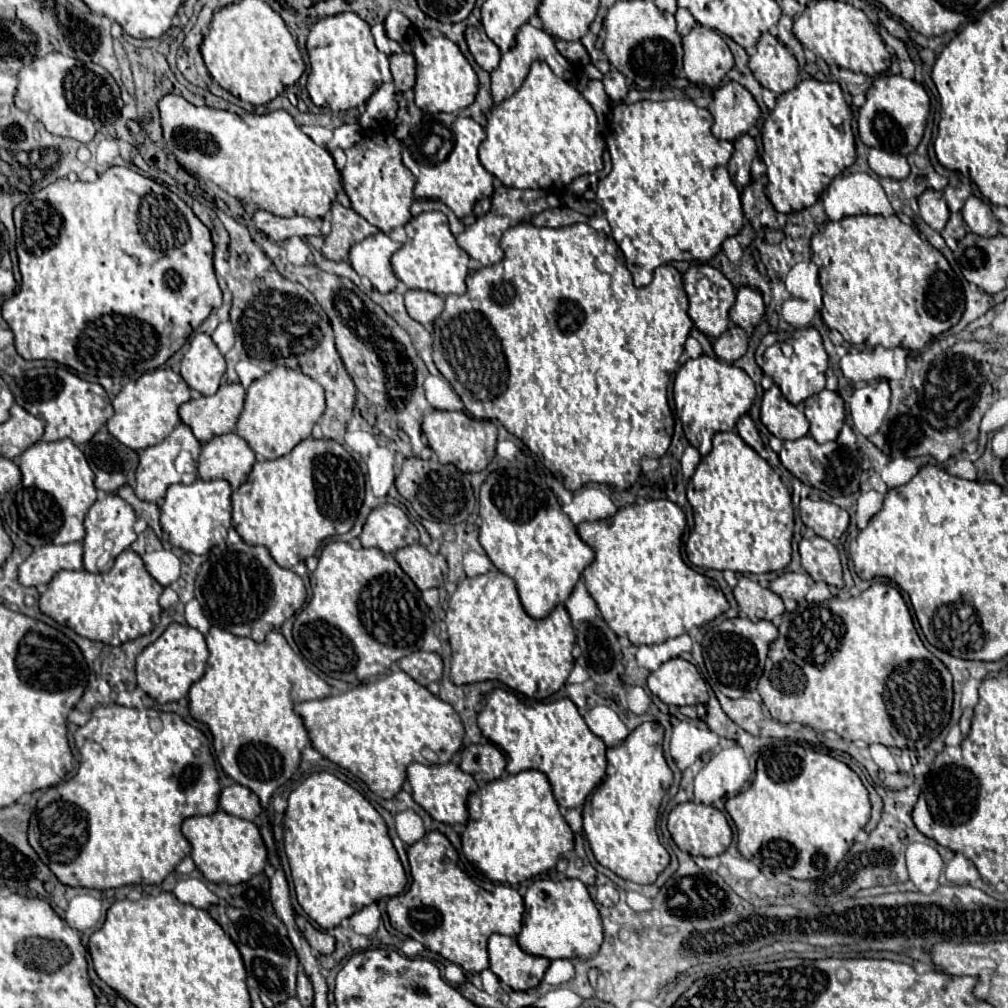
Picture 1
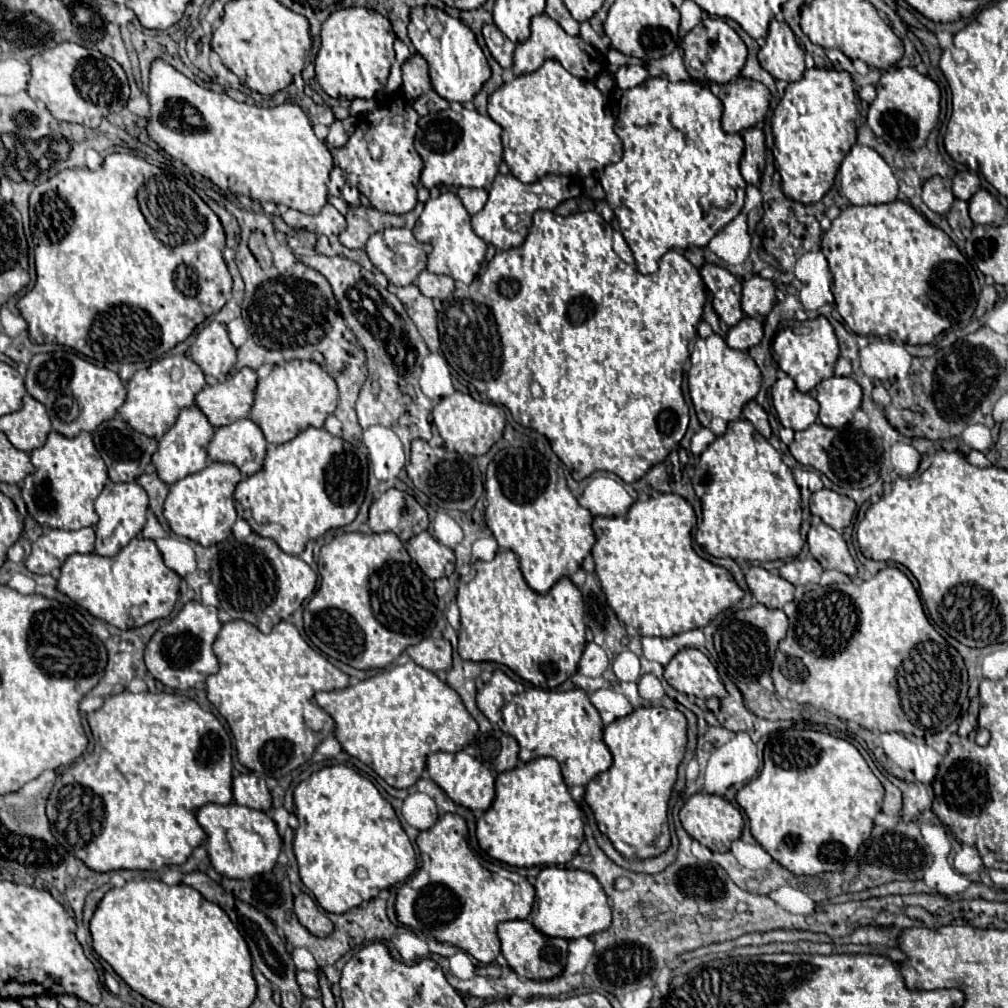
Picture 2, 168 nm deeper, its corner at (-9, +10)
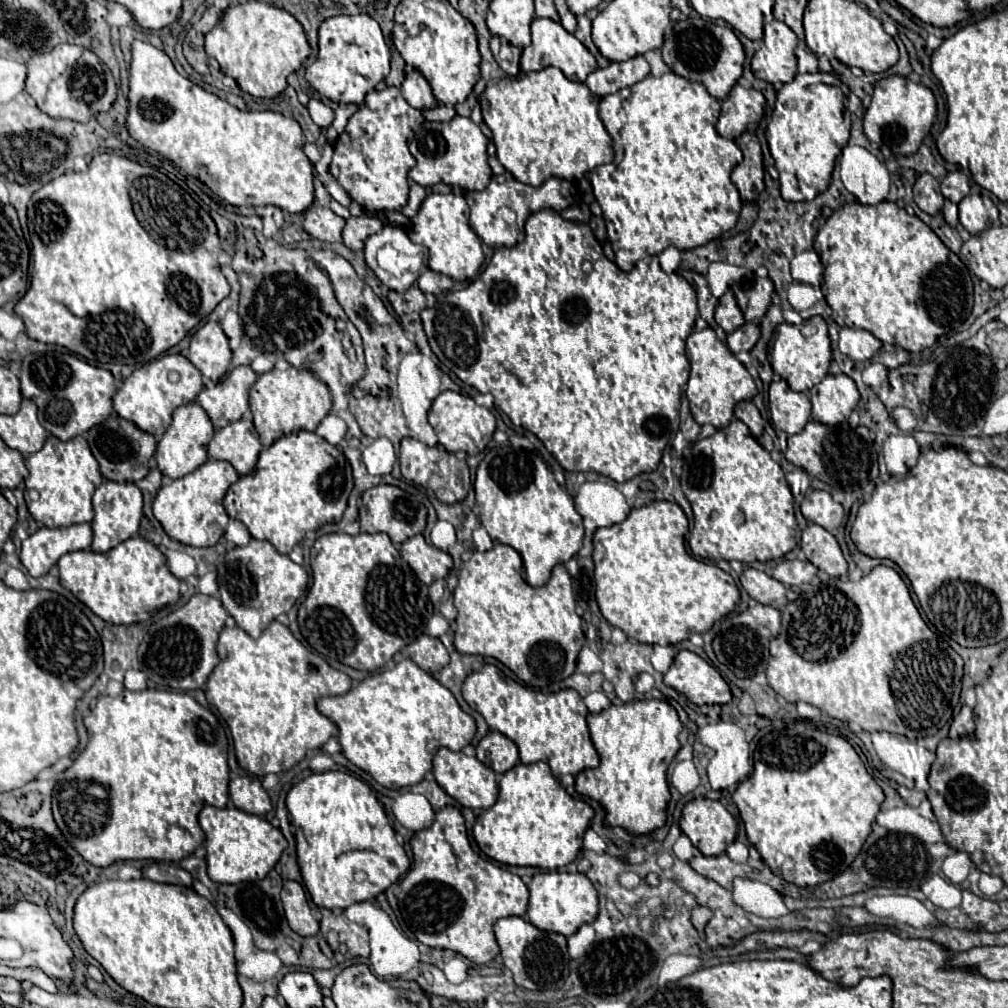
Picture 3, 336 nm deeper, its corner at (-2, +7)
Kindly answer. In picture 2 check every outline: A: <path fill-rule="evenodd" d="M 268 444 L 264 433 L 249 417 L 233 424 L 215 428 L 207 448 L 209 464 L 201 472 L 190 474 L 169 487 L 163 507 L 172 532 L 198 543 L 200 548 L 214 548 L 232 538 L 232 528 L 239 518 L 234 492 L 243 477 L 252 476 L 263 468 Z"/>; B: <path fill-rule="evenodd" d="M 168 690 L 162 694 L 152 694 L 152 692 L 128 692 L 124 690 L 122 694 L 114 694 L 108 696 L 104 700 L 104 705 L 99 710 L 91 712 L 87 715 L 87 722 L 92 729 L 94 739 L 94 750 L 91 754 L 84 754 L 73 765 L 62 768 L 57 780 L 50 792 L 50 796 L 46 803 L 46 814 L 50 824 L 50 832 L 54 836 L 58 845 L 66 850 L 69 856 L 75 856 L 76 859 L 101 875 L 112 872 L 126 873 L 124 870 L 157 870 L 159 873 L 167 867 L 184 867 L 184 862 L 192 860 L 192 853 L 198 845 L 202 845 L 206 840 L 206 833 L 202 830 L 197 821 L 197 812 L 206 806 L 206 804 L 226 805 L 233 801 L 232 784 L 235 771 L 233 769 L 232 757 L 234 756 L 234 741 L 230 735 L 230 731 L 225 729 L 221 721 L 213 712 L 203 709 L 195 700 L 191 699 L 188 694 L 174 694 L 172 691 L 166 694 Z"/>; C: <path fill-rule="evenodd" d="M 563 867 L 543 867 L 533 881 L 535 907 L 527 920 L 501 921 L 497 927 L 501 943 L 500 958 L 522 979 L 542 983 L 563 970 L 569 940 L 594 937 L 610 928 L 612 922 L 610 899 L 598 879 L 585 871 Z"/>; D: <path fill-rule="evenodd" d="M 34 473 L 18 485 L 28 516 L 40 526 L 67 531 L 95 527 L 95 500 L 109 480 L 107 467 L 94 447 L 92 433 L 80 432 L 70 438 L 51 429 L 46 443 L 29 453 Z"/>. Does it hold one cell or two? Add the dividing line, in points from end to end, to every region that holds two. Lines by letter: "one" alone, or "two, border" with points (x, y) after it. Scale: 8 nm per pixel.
A: two, border (210, 462), (213, 460), (231, 463), (243, 476)
B: one
C: two, border (530, 919), (530, 922), (545, 935), (563, 937), (568, 941)
D: one

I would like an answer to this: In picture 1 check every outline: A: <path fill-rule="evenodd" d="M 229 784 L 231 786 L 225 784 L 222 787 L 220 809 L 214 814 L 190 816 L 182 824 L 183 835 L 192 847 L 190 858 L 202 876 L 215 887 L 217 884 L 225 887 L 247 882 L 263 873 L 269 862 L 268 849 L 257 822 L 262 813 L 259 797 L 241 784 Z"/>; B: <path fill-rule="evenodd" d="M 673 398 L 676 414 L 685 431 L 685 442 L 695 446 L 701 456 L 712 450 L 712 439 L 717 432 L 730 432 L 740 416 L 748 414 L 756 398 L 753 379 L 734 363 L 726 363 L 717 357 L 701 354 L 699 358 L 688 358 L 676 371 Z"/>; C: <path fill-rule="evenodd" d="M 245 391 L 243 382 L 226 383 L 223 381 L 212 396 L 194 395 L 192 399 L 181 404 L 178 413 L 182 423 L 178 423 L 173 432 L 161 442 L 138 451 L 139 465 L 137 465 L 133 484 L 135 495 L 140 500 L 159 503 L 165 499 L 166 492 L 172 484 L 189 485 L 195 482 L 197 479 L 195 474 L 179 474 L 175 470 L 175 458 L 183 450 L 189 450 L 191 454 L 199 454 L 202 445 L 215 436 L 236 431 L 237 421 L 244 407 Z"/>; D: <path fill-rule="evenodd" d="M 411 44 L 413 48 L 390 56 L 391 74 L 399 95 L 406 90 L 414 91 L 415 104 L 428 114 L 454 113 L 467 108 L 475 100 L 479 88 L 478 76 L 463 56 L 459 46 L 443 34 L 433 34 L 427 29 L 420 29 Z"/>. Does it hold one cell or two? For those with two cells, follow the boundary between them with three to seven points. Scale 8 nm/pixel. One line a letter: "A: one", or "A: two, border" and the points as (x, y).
A: two, border (220, 809), (232, 815), (256, 822)
B: one
C: two, border (182, 423), (192, 431), (192, 434), (201, 445)
D: two, border (410, 50), (415, 60), (415, 83), (413, 88)

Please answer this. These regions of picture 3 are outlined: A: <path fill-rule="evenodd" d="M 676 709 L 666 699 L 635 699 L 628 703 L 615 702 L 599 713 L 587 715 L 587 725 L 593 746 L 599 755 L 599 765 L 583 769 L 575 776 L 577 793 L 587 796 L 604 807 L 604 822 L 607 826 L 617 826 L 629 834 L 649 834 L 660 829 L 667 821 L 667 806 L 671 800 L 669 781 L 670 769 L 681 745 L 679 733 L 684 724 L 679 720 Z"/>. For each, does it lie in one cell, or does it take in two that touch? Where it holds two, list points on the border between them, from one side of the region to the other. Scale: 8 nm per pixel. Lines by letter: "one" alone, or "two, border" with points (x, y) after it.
A: one

